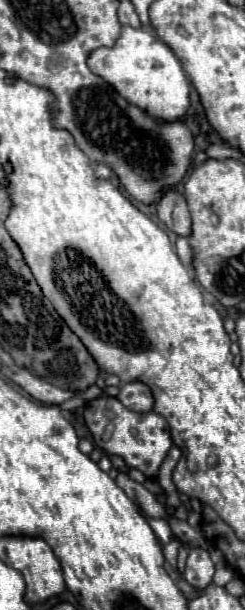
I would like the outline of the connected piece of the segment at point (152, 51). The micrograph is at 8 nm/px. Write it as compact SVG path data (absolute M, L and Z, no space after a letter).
M122 26L116 44L112 48L92 50L86 62L88 68L96 76L104 78L120 96L124 96L124 100L136 104L150 116L174 122L182 118L190 106L190 82L186 78L186 72L182 70L180 60L150 30Z

